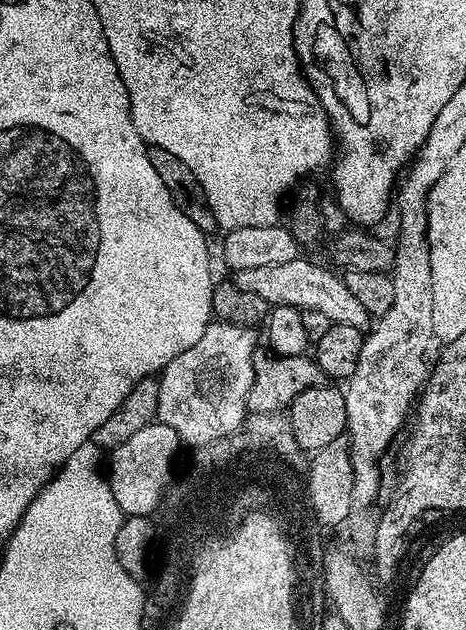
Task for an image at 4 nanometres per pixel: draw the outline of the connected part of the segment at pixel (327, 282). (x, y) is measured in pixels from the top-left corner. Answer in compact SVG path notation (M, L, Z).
M300 258L293 262L281 262L277 266L257 266L254 270L241 270L234 273L233 283L241 290L257 294L257 298L265 298L268 306L284 304L298 308L300 312L321 310L321 314L325 314L325 318L329 318L332 324L366 329L369 313L365 306L361 306L361 301L349 291L342 275L335 272L329 272L306 258Z

